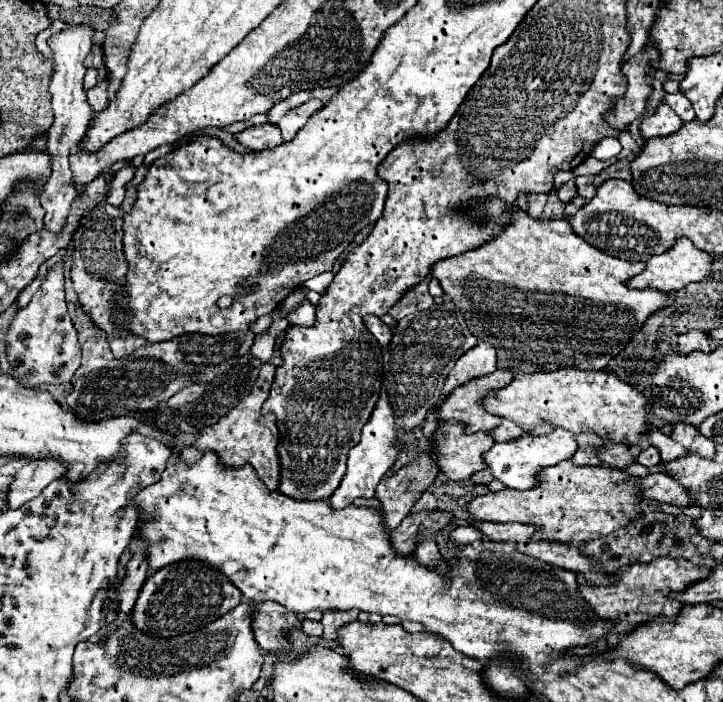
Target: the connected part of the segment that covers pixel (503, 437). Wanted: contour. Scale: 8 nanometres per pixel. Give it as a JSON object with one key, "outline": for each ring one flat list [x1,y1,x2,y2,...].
{"outline":[[501,417,501,425,499,425,499,427,495,427,495,429,491,431,491,437,493,437,495,441,509,441,509,439,521,437,523,433,525,433,525,429,523,429,523,427,519,427,519,425,515,425,513,421,509,421,509,419]]}

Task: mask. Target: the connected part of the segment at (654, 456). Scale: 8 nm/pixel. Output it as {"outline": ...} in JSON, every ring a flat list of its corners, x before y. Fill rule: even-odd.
{"outline":[[647,447,645,451,641,451,641,453,635,457,635,463,645,465,645,467,653,467,653,465,657,465,659,461,661,461,661,457,659,457,659,451,657,451,655,447]]}

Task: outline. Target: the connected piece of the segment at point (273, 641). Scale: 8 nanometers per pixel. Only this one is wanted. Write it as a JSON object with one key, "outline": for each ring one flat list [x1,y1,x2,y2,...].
{"outline":[[251,603,251,619,255,641,265,651,287,651,289,645,285,641,285,631,301,627,297,615,289,613,279,603]]}

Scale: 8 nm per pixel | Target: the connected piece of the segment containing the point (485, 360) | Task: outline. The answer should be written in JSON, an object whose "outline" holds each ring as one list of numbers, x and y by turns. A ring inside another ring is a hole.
{"outline":[[479,341,473,349,469,349,467,353,463,353,455,367,451,369,449,377,447,377,447,385,443,389,443,397,447,397,447,393,451,393,451,389,463,385,463,381,469,381,471,377,481,377,481,375,489,375,497,369,497,353,495,347,487,341]]}

